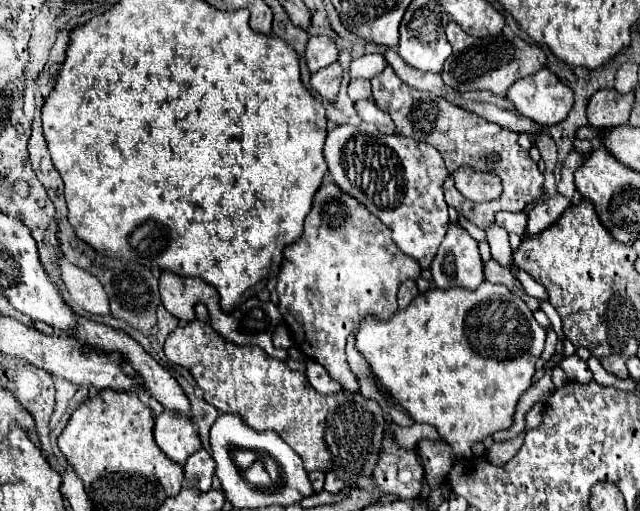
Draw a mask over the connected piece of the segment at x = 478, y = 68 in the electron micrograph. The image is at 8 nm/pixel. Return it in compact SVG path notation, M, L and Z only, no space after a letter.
M450 22L446 26L446 36L454 48L452 56L446 60L444 64L444 70L442 70L442 80L460 90L460 92L468 92L468 90L490 90L498 96L506 96L508 88L528 76L528 74L534 74L538 72L540 68L546 66L546 54L540 46L536 44L530 44L530 42L524 42L522 38L518 36L512 36L512 38L506 38L504 34L500 36L488 36L488 38L474 38L474 36L468 36L460 24L454 24Z

